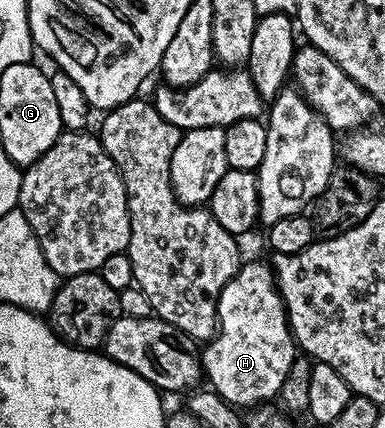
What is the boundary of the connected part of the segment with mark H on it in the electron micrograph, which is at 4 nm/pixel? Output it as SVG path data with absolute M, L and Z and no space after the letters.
M253 260L242 263L241 269L223 286L217 303L217 334L208 341L207 350L200 353L204 375L210 380L212 391L218 392L227 403L241 410L272 401L278 395L295 357L295 341L289 330L285 303L277 290L273 269L268 263Z

